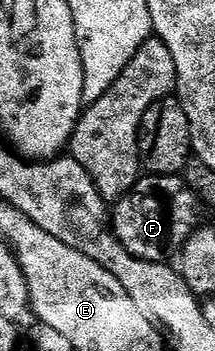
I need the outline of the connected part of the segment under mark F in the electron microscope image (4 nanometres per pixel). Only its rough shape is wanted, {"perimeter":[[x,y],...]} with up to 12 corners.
{"perimeter":[[142,175],[114,209],[133,257],[165,262],[199,228],[181,176]]}

